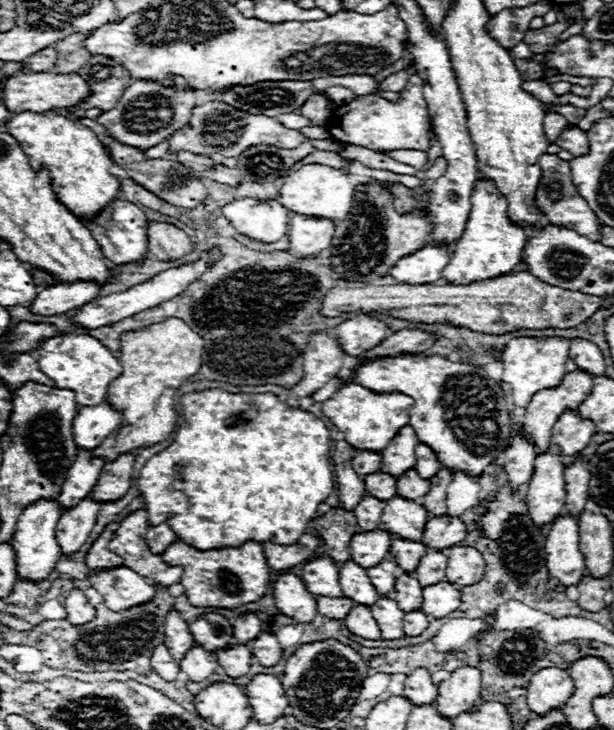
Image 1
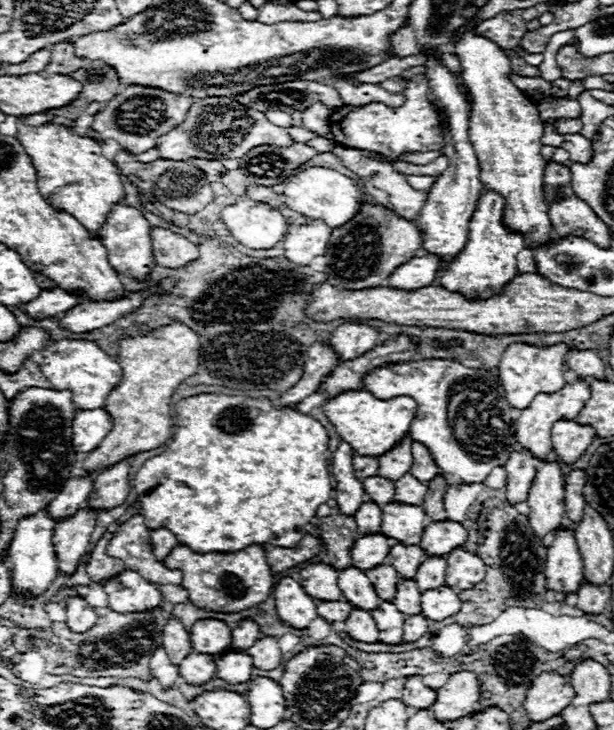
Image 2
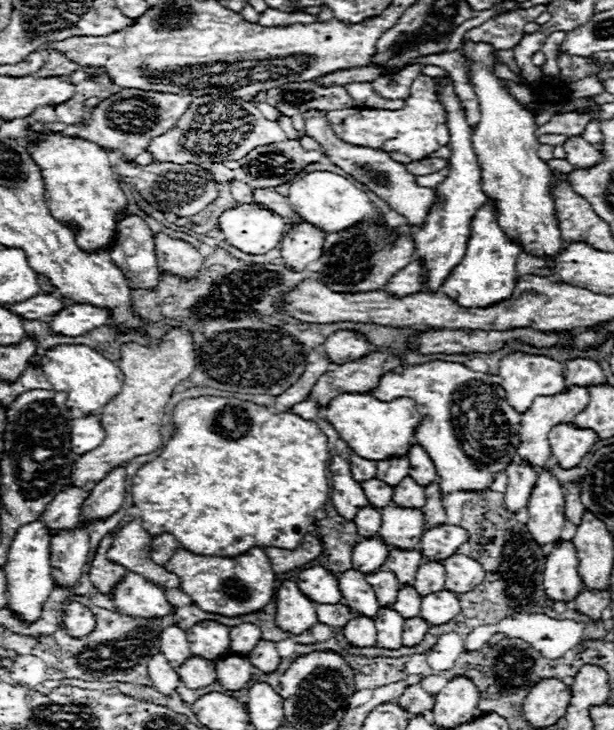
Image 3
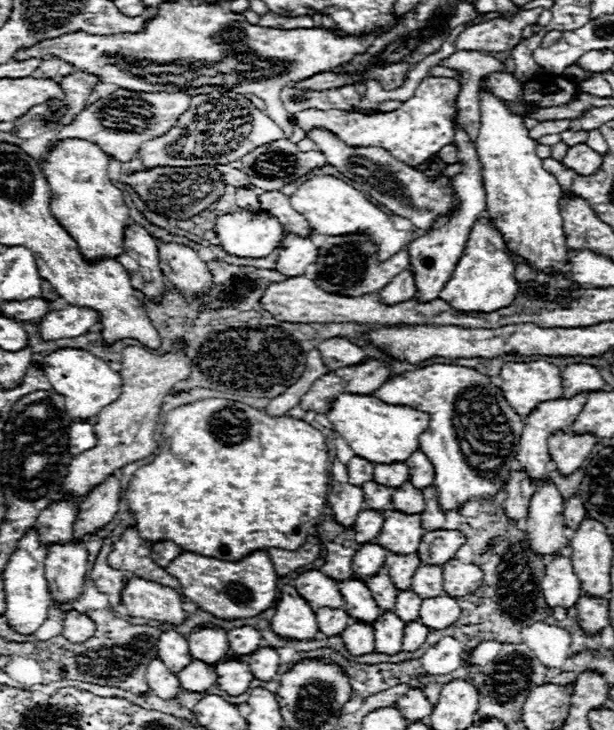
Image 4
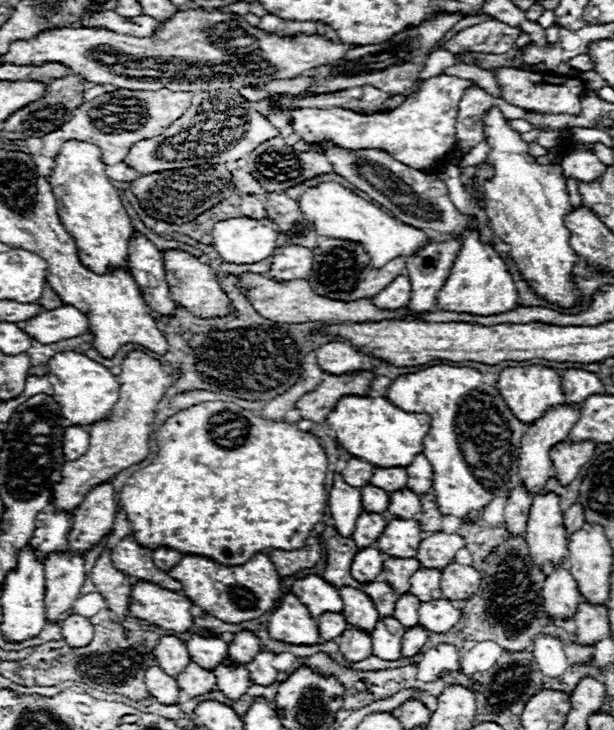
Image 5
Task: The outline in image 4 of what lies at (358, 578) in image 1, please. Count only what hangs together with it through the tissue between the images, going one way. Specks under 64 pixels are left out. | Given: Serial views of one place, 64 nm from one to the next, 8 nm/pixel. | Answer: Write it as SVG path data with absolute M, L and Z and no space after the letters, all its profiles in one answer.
M350 578L344 582L338 582L338 590L344 596L344 612L360 622L374 624L374 620L380 616L380 608L376 606L370 590L364 586L362 580Z

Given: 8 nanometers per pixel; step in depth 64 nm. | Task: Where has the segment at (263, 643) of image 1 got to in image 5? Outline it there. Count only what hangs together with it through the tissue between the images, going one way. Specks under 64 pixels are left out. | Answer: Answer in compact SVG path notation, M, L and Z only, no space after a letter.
M266 650L258 652L258 656L254 656L254 660L250 664L246 664L246 670L250 672L250 680L254 684L260 686L270 686L272 682L276 682L276 668L272 666L272 660L276 658L276 654L270 654Z

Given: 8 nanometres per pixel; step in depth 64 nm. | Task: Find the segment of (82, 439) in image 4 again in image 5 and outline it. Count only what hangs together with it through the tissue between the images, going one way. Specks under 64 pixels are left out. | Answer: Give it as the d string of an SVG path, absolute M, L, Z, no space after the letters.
M72 426L66 428L64 438L62 438L62 452L66 460L76 460L80 458L86 450L88 450L88 442L90 442L90 434L86 428L82 426Z

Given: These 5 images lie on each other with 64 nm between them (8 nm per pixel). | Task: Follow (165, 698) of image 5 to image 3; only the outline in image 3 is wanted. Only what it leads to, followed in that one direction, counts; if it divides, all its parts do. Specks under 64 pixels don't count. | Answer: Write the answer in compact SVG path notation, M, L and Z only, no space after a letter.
M162 654L152 656L148 664L148 674L150 674L152 686L158 688L158 692L162 692L164 696L170 696L172 692L176 692L176 688L182 686L180 676L176 674L176 670L168 664L168 660Z

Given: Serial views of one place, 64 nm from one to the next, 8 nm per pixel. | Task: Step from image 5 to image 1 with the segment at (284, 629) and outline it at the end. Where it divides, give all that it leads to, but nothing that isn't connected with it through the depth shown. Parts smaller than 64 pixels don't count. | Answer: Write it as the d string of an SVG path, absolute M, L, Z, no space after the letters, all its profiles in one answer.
M282 574L274 582L274 600L278 612L290 616L294 622L308 624L316 618L316 598L306 590L304 582L294 574Z

